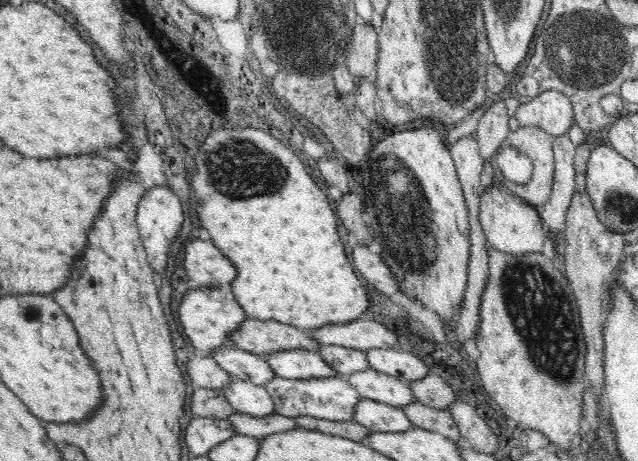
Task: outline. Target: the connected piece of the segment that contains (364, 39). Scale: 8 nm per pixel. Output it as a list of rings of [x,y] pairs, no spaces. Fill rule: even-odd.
[[[358,20],[352,30],[347,68],[353,77],[373,77],[379,55],[378,29],[374,24]]]

